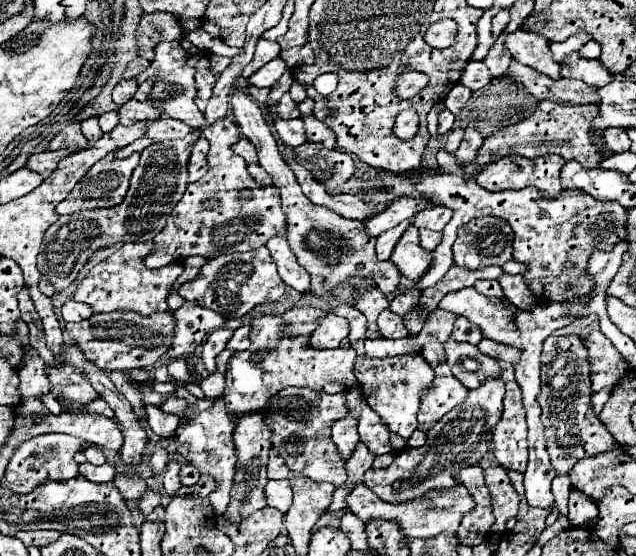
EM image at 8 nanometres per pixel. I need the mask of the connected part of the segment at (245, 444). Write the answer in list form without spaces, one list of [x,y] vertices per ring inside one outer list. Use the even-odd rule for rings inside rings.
[[[255,411],[249,415],[243,415],[237,421],[235,433],[235,447],[237,447],[237,473],[235,473],[235,481],[233,481],[233,489],[231,489],[231,503],[225,511],[225,515],[229,521],[239,521],[241,517],[249,517],[253,511],[263,509],[265,503],[265,495],[263,495],[263,487],[267,485],[267,457],[269,457],[269,449],[271,449],[271,427],[265,423],[265,413],[263,411]]]

